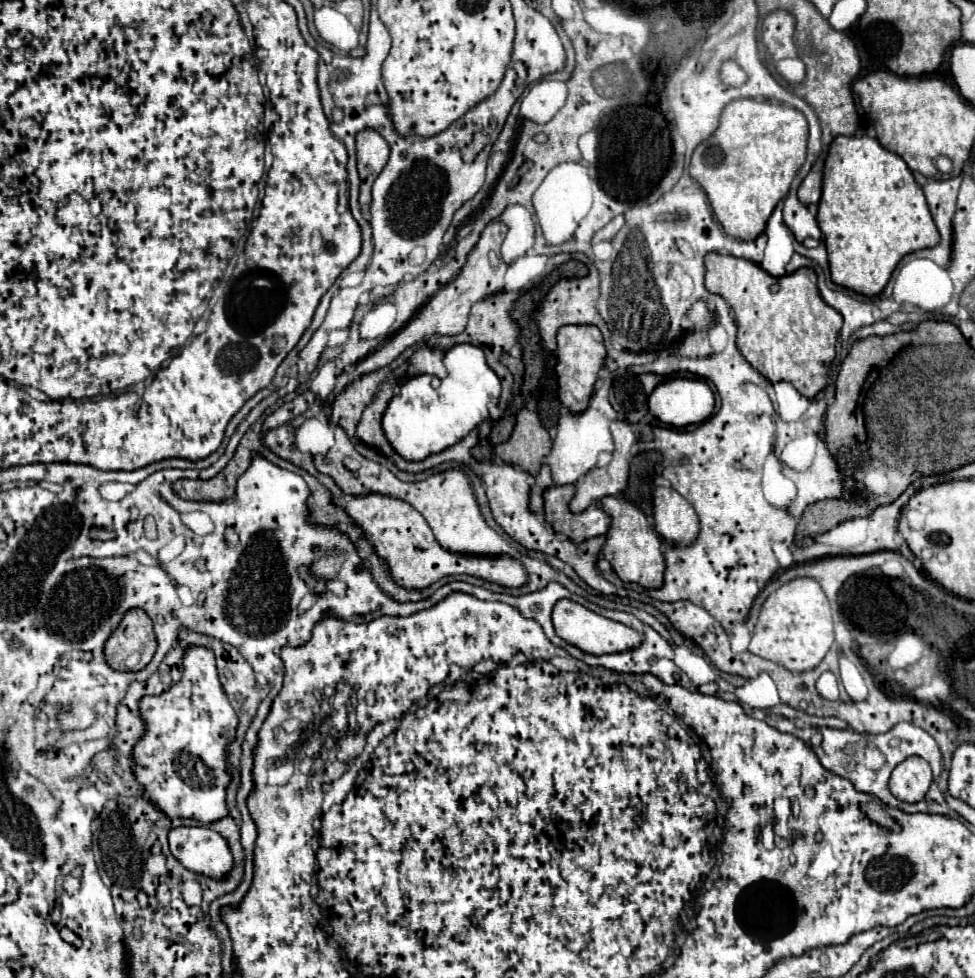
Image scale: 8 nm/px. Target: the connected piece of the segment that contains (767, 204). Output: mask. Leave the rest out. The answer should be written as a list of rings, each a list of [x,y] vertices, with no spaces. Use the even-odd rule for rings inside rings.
[[[740,98],[724,108],[718,130],[694,150],[690,162],[690,176],[698,180],[704,188],[708,202],[714,210],[714,218],[722,224],[728,236],[740,240],[756,240],[764,232],[772,210],[780,200],[786,198],[798,168],[806,160],[806,142],[808,122],[804,114],[792,106],[772,104],[768,100]]]

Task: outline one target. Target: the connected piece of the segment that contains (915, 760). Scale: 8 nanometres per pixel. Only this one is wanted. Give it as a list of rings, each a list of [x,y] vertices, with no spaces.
[[[918,756],[906,758],[898,764],[890,776],[890,792],[908,804],[924,800],[928,788],[932,784],[932,770],[928,762]]]

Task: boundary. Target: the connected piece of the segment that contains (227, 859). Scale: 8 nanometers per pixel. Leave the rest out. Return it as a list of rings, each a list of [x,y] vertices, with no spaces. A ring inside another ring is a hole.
[[[172,828],[170,852],[184,868],[212,880],[226,880],[234,868],[234,856],[228,842],[210,828]]]

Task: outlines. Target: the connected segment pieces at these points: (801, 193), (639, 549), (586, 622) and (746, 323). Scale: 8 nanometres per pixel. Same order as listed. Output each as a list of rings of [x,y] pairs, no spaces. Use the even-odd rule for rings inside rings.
[[[814,164],[814,170],[810,170],[810,174],[804,178],[804,182],[798,188],[798,198],[802,204],[818,204],[820,194],[822,194],[822,170],[818,164]]]
[[[616,496],[602,498],[602,510],[610,516],[610,528],[606,534],[602,554],[612,564],[618,578],[622,582],[636,582],[646,588],[660,588],[664,584],[664,570],[666,570],[662,542],[652,524],[646,520],[644,512],[634,504]]]
[[[560,600],[554,606],[552,612],[552,622],[556,628],[556,634],[566,640],[568,644],[584,650],[586,654],[594,654],[594,656],[602,656],[602,654],[616,654],[616,652],[624,652],[624,650],[634,650],[636,646],[640,646],[640,642],[644,640],[644,636],[620,622],[608,620],[588,608],[584,608],[578,602],[572,600]]]
[[[710,252],[704,264],[706,290],[722,296],[736,314],[740,354],[770,382],[788,380],[802,396],[816,398],[826,386],[826,376],[836,356],[842,318],[820,298],[814,270],[800,268],[776,280],[750,260],[716,252]],[[774,284],[778,284],[776,292],[772,292]]]

